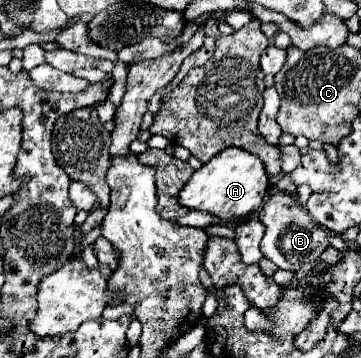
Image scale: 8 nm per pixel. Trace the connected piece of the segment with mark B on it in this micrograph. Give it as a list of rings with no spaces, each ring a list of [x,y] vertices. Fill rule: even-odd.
[[[274,193],[274,195],[266,197],[266,201],[258,213],[258,221],[262,221],[262,225],[266,227],[260,249],[262,249],[264,257],[268,257],[278,269],[298,271],[302,265],[316,261],[320,257],[320,253],[328,249],[328,239],[332,233],[322,229],[310,217],[310,213],[306,213],[306,207],[298,203],[296,195]]]

